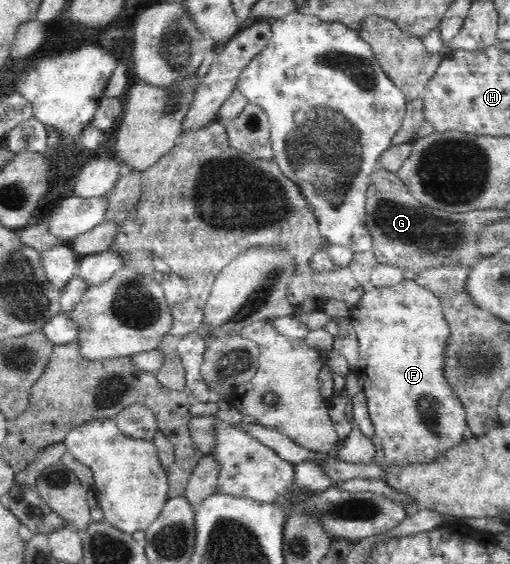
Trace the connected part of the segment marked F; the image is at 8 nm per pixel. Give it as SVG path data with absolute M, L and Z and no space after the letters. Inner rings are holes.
M407 276L396 286L367 289L360 302L353 306L350 317L359 340L357 372L362 375L368 413L375 429L371 439L376 446L374 462L388 468L430 465L442 459L464 440L467 415L444 372L444 346L450 336L450 327L440 299L420 286L414 277Z

